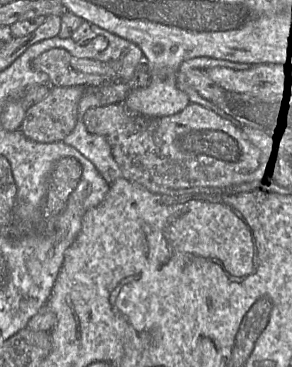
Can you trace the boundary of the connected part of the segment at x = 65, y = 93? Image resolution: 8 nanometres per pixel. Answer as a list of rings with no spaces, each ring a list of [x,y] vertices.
[[[85,86],[52,87],[46,97],[27,110],[20,130],[28,139],[34,142],[63,141],[76,126],[78,105],[85,90]]]

